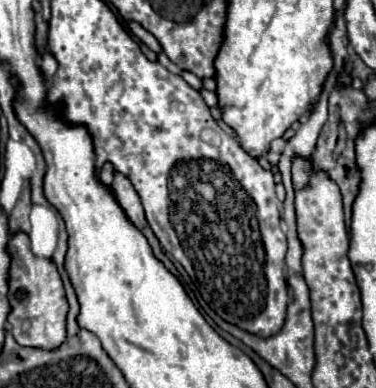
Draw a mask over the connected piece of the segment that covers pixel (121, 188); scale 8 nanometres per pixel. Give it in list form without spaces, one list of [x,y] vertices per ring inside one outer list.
[[[116,173],[116,175],[114,175],[112,193],[114,193],[118,205],[122,207],[122,211],[126,213],[128,221],[130,221],[136,229],[140,229],[142,235],[148,239],[148,245],[152,247],[154,255],[156,255],[156,257],[164,257],[164,253],[162,253],[162,249],[160,249],[160,245],[158,245],[154,233],[150,231],[150,227],[148,227],[148,223],[146,223],[144,209],[142,209],[142,205],[140,205],[140,197],[138,197],[138,193],[134,191],[132,183],[130,183],[122,173]]]

